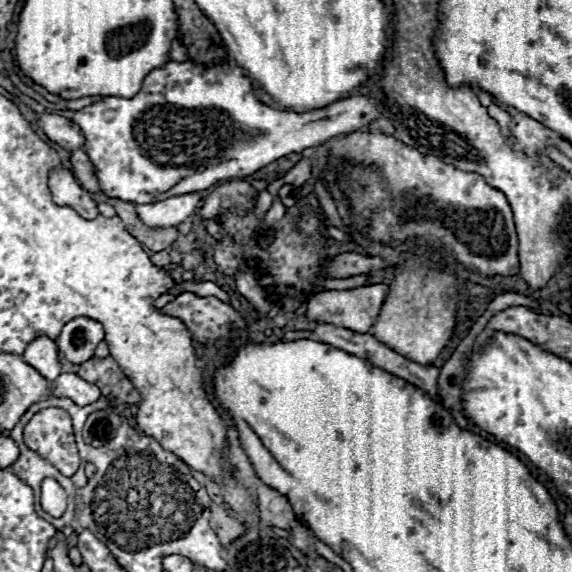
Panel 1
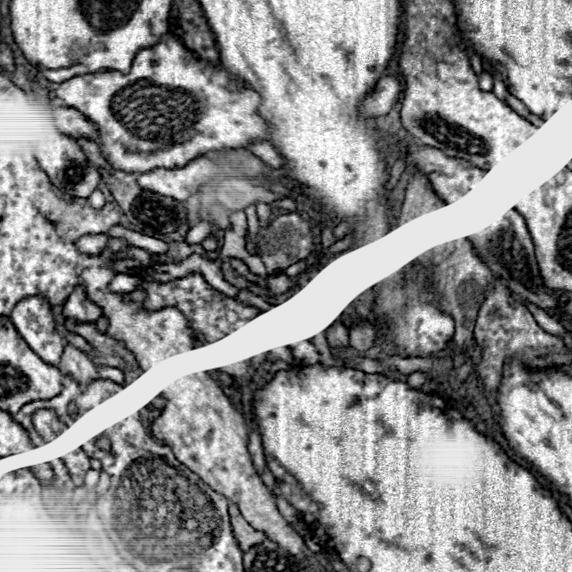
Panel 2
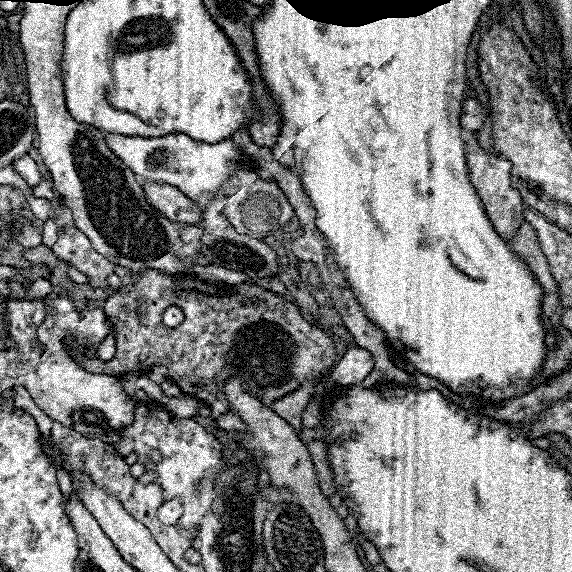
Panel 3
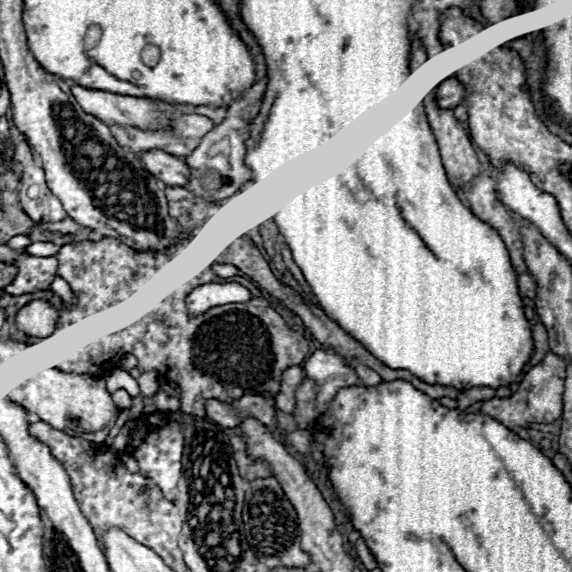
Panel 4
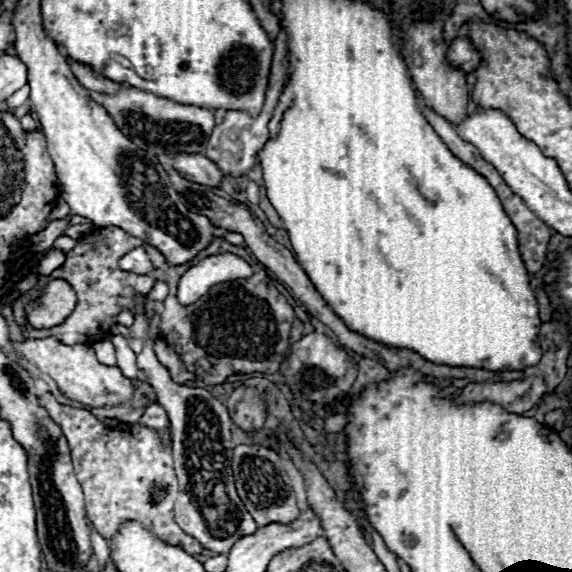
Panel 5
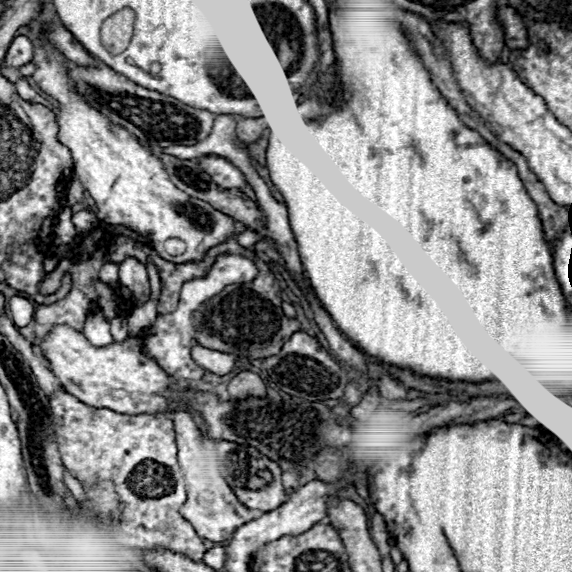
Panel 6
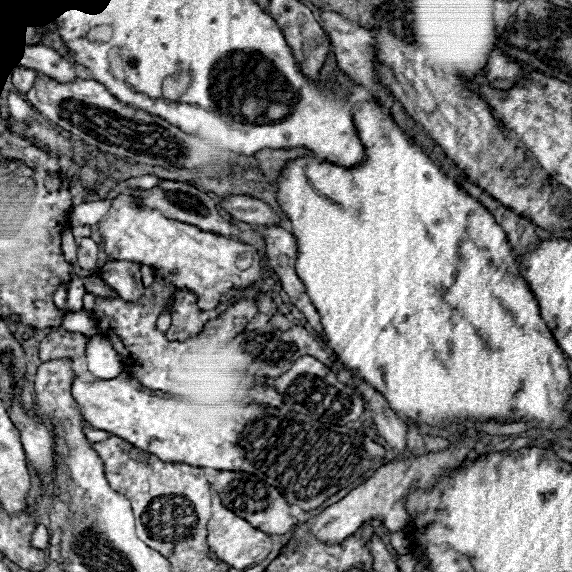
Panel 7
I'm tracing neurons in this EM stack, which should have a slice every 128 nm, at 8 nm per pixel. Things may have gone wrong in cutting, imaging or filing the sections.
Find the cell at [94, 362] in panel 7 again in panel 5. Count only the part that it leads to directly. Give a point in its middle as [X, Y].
[105, 351]

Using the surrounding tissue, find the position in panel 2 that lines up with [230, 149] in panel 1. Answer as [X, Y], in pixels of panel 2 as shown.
[216, 127]

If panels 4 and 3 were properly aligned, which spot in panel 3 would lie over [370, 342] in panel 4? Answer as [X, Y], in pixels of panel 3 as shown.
[404, 353]

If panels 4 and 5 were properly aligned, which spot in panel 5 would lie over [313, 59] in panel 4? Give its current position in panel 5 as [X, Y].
[319, 49]

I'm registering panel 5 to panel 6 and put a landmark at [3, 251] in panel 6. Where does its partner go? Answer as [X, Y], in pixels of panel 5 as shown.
[0, 271]

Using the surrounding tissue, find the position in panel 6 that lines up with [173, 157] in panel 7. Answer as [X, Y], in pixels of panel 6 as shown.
[172, 128]

